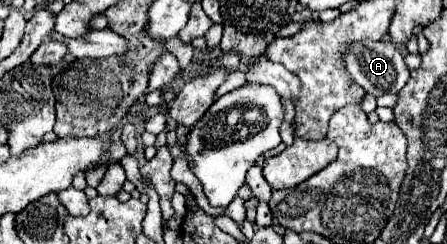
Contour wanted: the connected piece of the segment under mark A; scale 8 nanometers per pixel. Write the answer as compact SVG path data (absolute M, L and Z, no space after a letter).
M388 39L356 41L356 43L348 45L348 49L344 53L344 67L348 69L348 75L352 77L352 81L356 81L356 85L360 85L366 93L370 93L374 97L384 95L384 93L398 93L410 77L410 71L404 63L402 53Z

